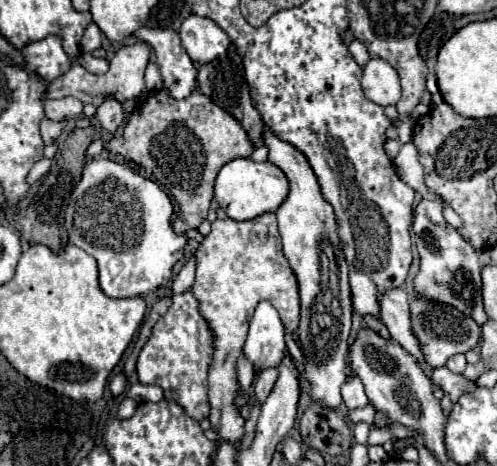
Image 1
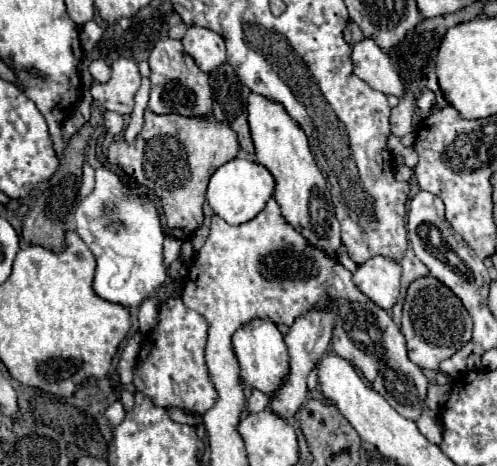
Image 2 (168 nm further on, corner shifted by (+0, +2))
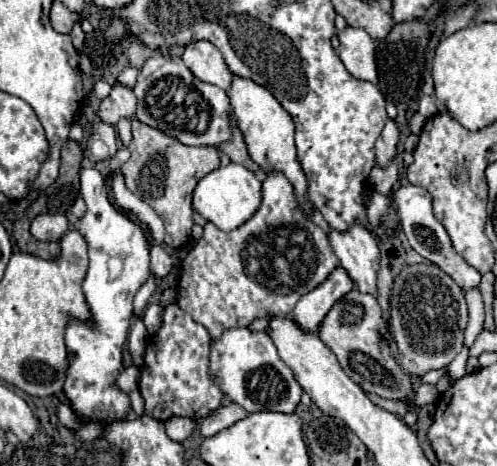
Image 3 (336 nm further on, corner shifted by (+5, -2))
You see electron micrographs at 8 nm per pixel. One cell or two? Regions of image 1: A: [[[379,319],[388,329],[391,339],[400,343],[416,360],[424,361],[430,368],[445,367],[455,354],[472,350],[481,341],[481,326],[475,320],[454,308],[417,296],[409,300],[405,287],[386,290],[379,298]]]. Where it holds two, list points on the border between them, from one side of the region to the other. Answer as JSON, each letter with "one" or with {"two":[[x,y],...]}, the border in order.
{"A":{"two":[[410,300],[408,309],[411,331],[419,343],[423,360]]}}

